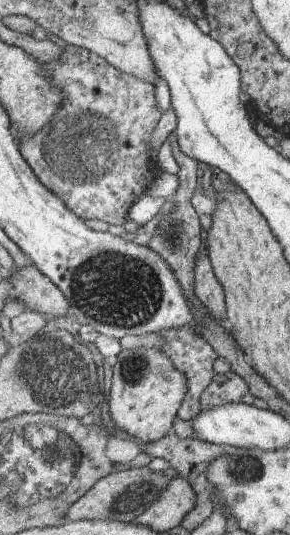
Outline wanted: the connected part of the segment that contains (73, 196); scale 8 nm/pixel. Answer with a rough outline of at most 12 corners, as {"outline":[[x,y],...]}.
{"outline":[[70,44],[19,137],[82,220],[127,227],[159,168],[154,85]]}

